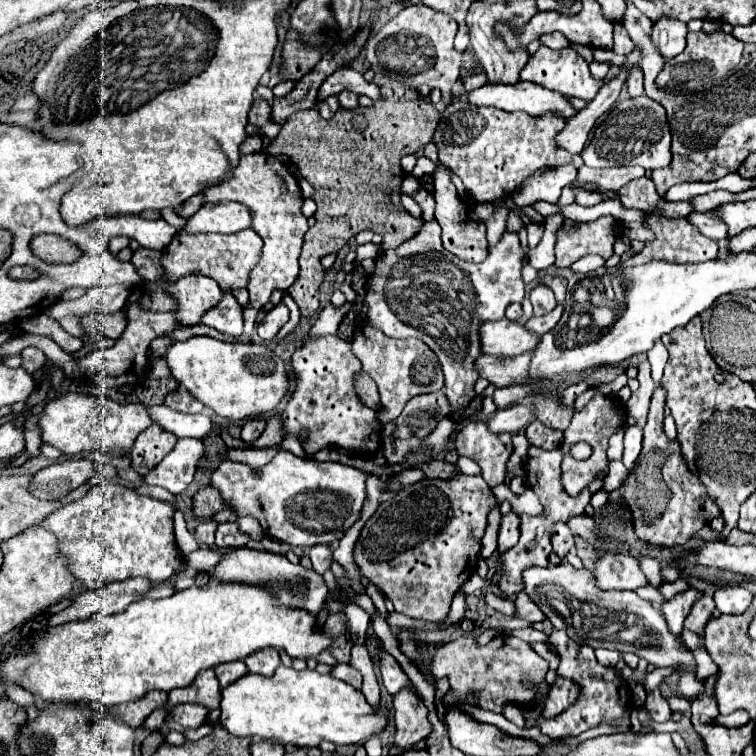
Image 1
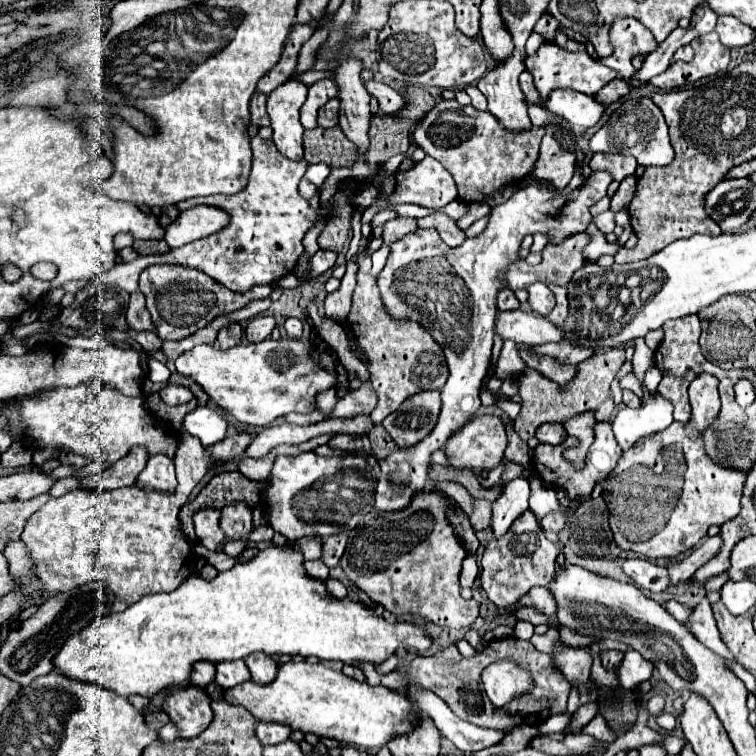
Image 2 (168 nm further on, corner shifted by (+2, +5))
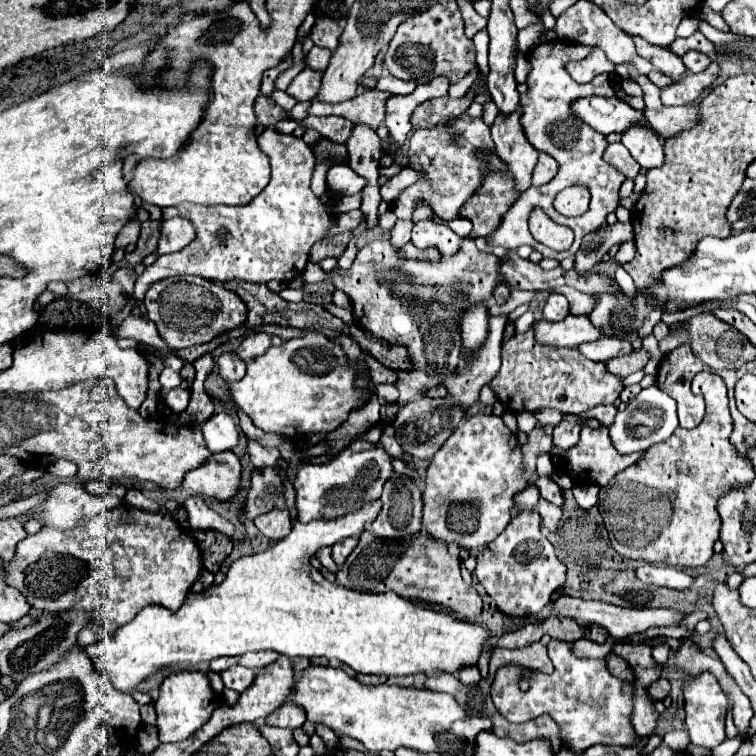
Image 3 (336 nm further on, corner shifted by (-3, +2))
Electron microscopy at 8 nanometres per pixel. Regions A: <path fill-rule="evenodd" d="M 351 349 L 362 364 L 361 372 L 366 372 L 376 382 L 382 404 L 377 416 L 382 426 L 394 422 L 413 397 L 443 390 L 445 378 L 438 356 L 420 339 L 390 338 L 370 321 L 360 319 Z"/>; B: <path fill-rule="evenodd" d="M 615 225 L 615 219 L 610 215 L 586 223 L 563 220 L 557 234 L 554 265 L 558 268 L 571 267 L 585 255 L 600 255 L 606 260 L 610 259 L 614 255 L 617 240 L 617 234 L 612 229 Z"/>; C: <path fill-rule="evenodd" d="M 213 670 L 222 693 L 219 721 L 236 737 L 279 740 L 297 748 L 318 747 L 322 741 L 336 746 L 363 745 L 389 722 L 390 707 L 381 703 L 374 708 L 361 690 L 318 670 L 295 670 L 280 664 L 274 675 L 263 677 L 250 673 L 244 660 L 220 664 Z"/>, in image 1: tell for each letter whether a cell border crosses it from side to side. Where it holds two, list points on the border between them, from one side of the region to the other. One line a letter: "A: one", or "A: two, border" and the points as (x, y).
A: one
B: one
C: two, border (248, 673), (240, 676), (221, 690)

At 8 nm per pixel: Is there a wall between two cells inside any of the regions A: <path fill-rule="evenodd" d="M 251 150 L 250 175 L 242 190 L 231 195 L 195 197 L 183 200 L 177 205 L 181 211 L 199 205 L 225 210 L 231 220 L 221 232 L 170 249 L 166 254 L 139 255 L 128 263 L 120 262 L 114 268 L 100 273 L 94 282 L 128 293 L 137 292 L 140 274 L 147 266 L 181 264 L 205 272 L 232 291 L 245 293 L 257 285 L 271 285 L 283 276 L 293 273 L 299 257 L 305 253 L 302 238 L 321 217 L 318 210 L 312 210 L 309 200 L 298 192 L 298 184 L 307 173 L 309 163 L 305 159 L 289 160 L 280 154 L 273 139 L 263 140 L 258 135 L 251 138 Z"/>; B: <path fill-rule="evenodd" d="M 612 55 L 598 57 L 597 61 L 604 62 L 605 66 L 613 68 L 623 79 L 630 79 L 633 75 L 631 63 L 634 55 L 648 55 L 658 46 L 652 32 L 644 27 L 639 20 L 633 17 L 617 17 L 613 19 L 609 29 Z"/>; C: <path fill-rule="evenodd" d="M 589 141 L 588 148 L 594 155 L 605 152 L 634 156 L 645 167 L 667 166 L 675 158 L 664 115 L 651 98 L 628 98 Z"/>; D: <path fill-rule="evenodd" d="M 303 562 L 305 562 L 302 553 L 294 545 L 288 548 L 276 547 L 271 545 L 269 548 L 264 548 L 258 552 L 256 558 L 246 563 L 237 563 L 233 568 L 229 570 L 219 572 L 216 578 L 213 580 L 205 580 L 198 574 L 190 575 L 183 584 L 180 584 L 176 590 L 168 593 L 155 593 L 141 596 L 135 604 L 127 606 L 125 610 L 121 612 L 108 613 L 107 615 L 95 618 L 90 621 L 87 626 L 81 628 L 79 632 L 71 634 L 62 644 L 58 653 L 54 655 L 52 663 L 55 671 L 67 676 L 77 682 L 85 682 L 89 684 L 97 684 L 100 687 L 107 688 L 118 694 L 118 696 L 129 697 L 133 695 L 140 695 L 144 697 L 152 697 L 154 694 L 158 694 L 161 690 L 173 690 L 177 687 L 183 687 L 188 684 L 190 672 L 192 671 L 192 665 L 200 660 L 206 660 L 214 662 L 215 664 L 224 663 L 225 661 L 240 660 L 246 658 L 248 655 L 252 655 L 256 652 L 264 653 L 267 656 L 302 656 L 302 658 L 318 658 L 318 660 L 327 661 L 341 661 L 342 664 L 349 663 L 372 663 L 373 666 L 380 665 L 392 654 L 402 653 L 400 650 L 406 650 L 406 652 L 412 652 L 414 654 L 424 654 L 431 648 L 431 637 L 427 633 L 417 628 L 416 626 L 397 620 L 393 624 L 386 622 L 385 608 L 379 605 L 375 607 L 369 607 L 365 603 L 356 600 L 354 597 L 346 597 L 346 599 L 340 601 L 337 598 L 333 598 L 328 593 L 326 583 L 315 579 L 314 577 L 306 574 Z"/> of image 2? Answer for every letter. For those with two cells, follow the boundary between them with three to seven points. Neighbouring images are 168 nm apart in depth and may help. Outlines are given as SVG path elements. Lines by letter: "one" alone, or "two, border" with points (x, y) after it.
A: one
B: one
C: one
D: one

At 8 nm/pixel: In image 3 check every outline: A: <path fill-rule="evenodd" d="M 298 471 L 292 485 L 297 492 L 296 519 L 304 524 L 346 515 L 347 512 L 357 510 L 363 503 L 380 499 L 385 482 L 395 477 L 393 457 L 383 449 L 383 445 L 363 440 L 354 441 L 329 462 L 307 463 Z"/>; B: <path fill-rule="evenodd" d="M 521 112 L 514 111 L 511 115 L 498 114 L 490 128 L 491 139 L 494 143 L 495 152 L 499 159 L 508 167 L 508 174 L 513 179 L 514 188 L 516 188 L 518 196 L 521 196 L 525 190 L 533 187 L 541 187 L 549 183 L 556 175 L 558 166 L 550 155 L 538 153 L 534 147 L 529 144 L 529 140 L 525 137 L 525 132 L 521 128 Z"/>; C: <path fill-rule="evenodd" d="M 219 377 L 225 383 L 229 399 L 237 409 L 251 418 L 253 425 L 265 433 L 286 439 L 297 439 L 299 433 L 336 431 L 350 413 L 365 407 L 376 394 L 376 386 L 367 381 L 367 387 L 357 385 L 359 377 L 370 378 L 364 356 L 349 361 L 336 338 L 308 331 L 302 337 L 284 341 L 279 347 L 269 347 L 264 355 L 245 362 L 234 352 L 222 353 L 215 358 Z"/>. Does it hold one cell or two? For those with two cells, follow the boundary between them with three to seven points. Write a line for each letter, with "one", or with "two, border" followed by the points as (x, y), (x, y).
A: one
B: two, border (539, 153), (531, 172), (532, 185)
C: two, border (247, 362), (244, 376), (227, 386)

